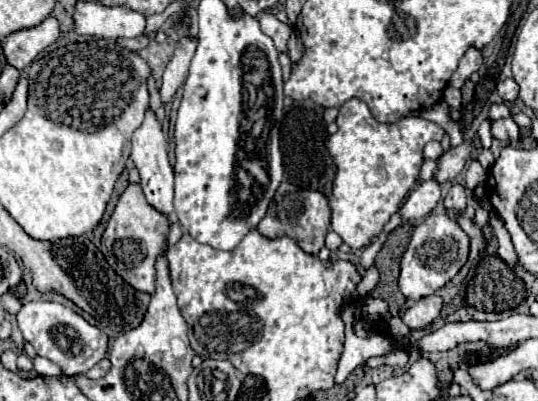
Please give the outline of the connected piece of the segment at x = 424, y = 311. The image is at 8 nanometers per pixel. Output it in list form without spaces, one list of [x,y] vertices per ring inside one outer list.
[[[427,296],[427,298],[421,298],[417,304],[413,304],[405,314],[403,314],[403,322],[411,328],[411,330],[417,330],[417,328],[425,328],[429,326],[433,320],[439,318],[439,312],[443,308],[443,298],[441,296]]]

